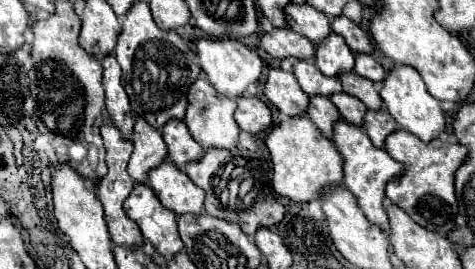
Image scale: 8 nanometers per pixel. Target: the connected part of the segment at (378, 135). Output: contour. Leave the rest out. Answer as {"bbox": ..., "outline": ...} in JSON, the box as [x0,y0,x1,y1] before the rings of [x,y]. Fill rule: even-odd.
{"bbox":[363,109,399,149],"outline":[[[379,109],[379,111],[367,111],[367,115],[365,115],[365,127],[363,129],[369,135],[369,139],[373,141],[373,145],[383,149],[385,137],[389,133],[397,131],[399,125],[393,121],[393,117],[387,113],[387,109]]]}

